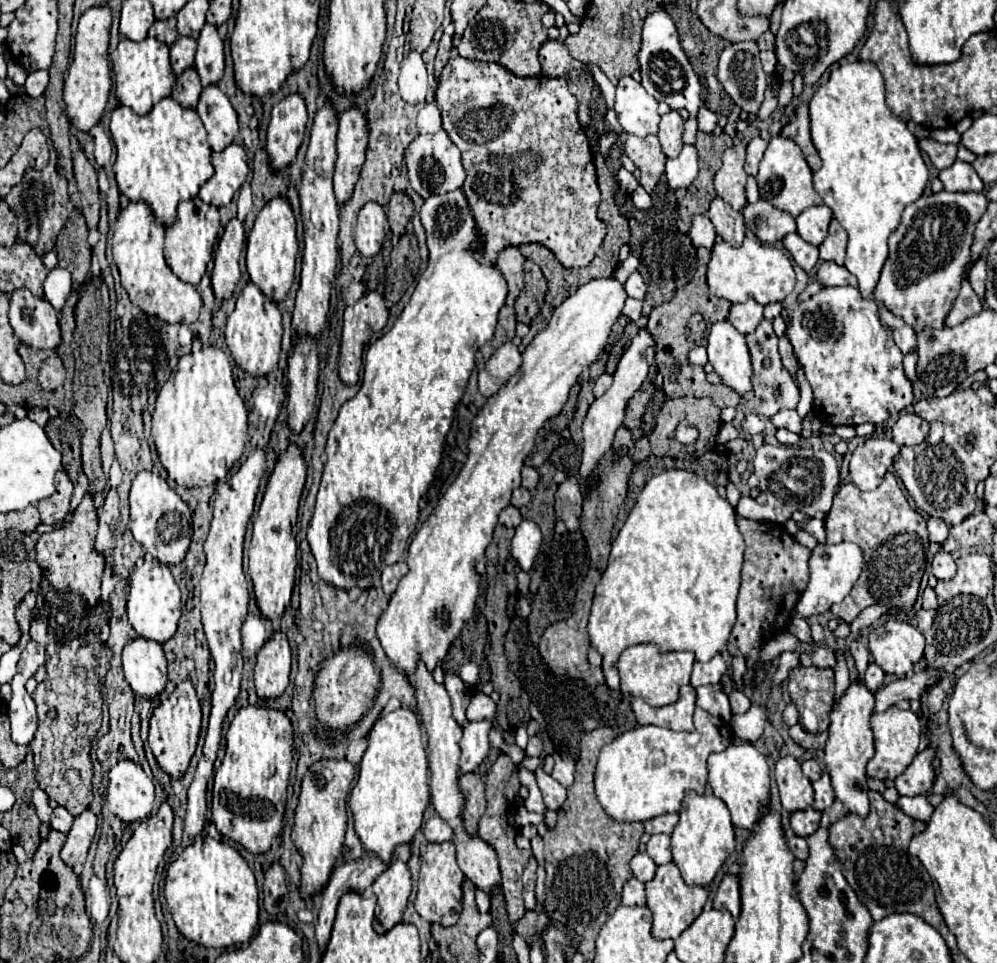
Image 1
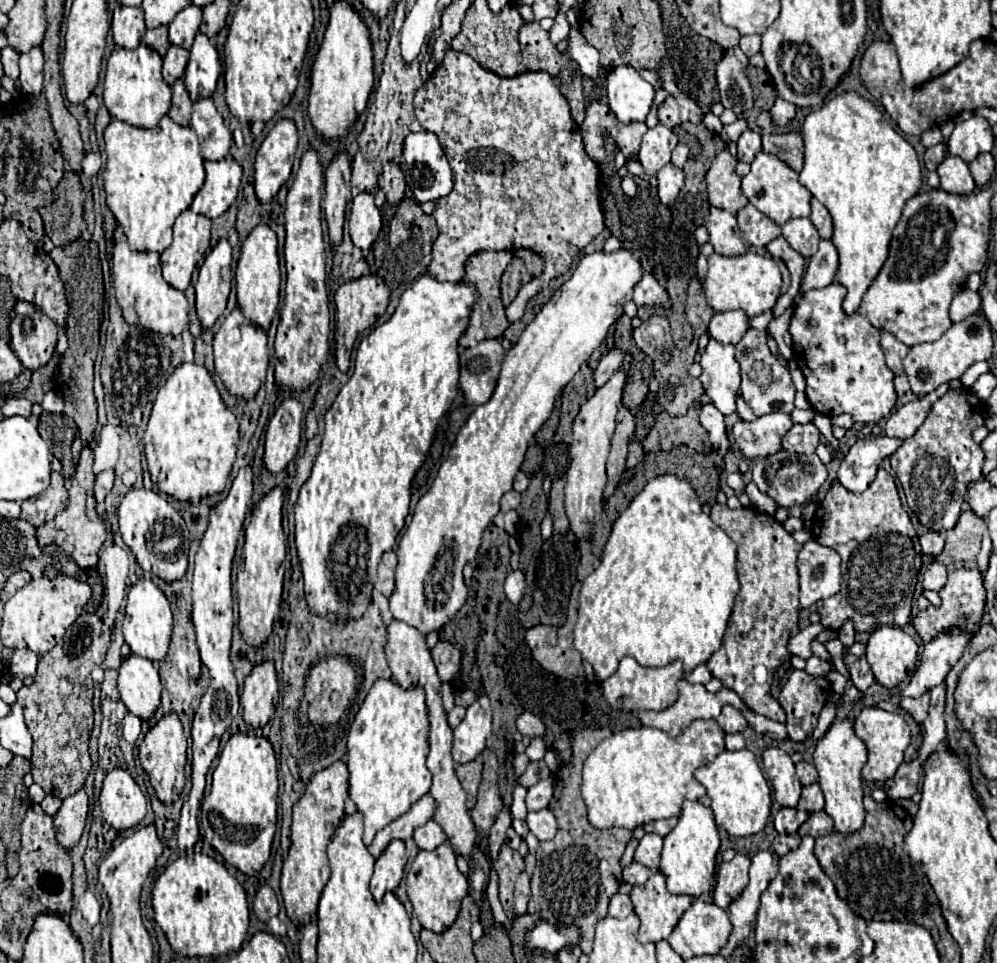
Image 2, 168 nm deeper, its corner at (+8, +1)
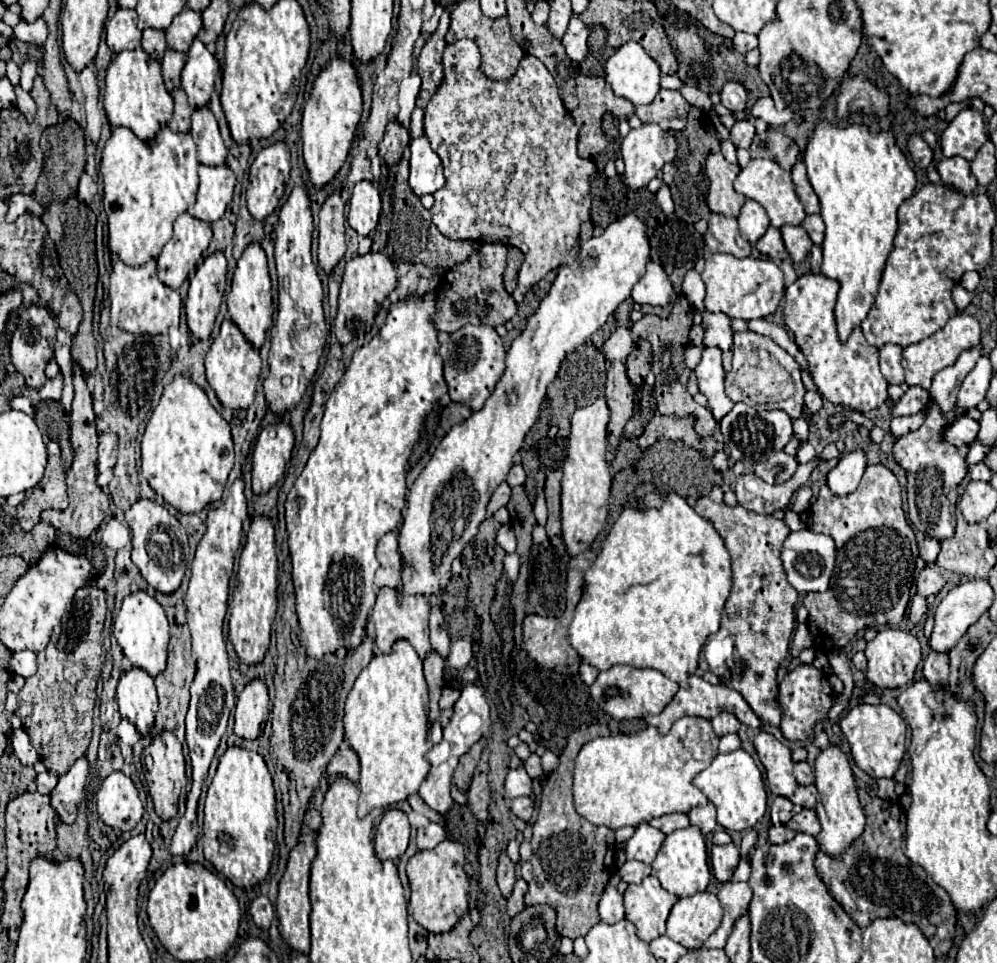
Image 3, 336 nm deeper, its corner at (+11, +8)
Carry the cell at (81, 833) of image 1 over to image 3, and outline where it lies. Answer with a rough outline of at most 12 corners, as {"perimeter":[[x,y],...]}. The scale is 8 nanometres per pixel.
{"perimeter":[[80,757],[50,793],[62,823],[72,825],[84,799],[88,761]]}

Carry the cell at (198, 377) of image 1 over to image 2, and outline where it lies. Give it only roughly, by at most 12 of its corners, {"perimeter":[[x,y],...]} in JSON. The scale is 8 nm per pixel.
{"perimeter":[[189,362],[143,442],[153,484],[195,504],[225,490],[239,424]]}

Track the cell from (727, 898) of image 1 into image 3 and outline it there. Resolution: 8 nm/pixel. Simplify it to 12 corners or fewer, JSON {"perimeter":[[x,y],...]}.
{"perimeter":[[736,845],[712,847],[712,869],[728,883],[740,863]]}

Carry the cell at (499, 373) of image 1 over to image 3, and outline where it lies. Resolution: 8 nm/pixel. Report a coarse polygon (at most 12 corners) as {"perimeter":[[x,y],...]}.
{"perimeter":[[488,325],[440,333],[452,401],[480,409],[504,373]]}

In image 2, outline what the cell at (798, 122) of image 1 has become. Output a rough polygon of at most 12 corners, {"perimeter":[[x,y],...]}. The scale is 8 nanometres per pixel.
{"perimeter":[[799,132],[763,136],[761,150],[795,172],[803,168]]}

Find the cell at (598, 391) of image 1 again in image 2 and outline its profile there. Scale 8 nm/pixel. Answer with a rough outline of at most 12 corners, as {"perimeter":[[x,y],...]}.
{"perimeter":[[611,348],[595,370],[601,388],[627,358],[625,350]]}

